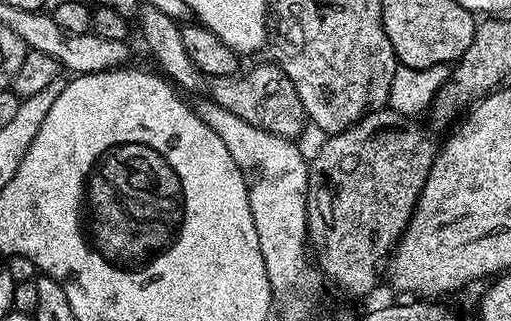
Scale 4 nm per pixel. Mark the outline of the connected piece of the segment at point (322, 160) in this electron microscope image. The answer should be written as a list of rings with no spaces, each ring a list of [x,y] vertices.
[[[384,107],[378,111],[372,111],[366,117],[360,117],[355,124],[350,125],[345,131],[340,133],[332,133],[326,138],[327,142],[319,149],[319,154],[316,155],[315,161],[310,162],[309,176],[307,179],[307,241],[314,246],[313,253],[319,256],[317,260],[318,268],[321,270],[324,278],[328,282],[331,281],[335,285],[340,285],[345,292],[351,297],[363,297],[366,293],[371,293],[375,289],[375,284],[378,283],[379,277],[381,281],[381,270],[384,268],[385,262],[390,258],[392,249],[399,242],[404,230],[407,229],[407,224],[411,222],[411,216],[415,210],[415,204],[419,201],[421,191],[425,187],[425,179],[431,170],[431,164],[435,162],[435,154],[437,145],[431,142],[431,137],[422,129],[421,126],[415,125],[414,120],[404,119],[398,113],[390,108]]]

